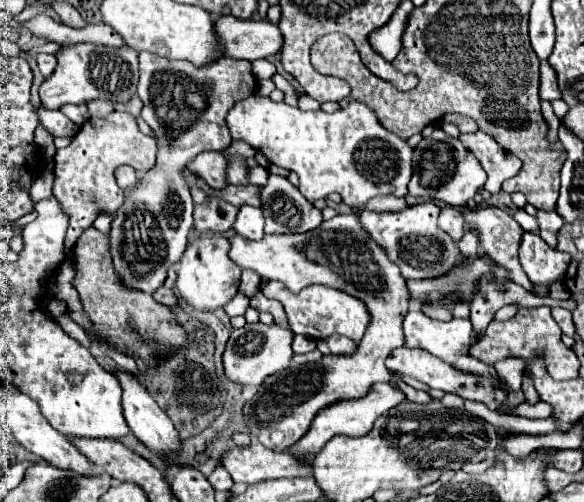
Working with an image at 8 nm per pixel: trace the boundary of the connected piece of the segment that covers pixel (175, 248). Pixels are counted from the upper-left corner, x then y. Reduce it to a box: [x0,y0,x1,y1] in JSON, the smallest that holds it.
[109,52,257,294]

